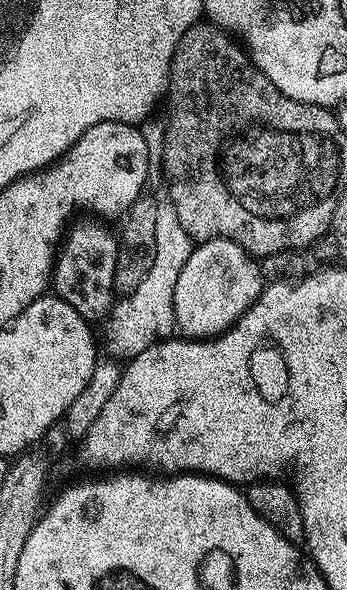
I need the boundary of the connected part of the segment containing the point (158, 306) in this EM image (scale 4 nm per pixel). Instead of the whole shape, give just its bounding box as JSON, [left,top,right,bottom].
[105,205,196,359]

